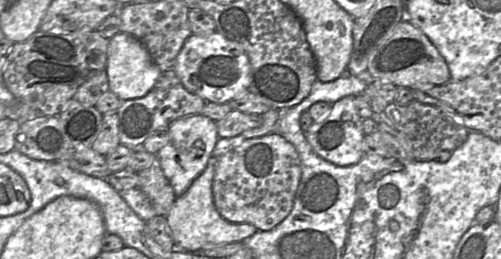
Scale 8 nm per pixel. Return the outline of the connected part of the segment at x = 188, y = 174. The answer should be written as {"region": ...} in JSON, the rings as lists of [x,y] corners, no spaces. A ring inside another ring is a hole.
{"region":[[[201,113],[179,118],[170,124],[167,141],[156,156],[177,197],[184,194],[206,168],[218,139],[217,123]]]}

